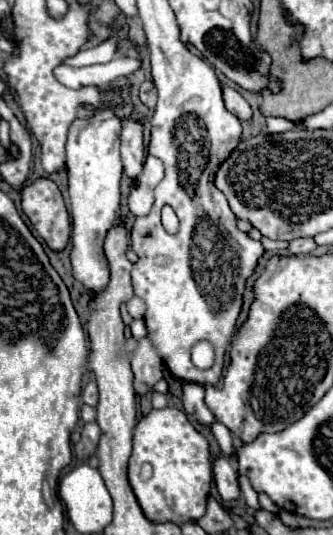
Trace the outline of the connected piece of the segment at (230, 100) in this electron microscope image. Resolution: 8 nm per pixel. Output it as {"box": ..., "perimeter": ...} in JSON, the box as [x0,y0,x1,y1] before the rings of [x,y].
{"box":[222,86,252,120],"perimeter":[[[224,86],[222,88],[222,98],[224,98],[224,104],[226,104],[226,110],[232,112],[236,118],[240,120],[248,120],[252,116],[252,110],[248,106],[248,102],[240,96],[240,92],[236,92],[234,88],[230,86]]]}

